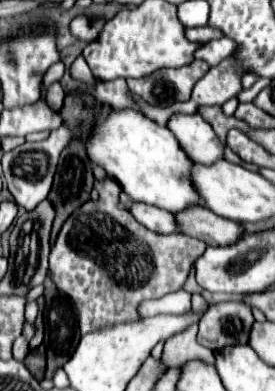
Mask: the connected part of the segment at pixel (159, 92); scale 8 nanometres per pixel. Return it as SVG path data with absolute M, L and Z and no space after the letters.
M192 61L178 69L158 69L142 79L128 79L132 93L150 105L168 107L172 101L188 101L192 85L208 71L204 61Z

